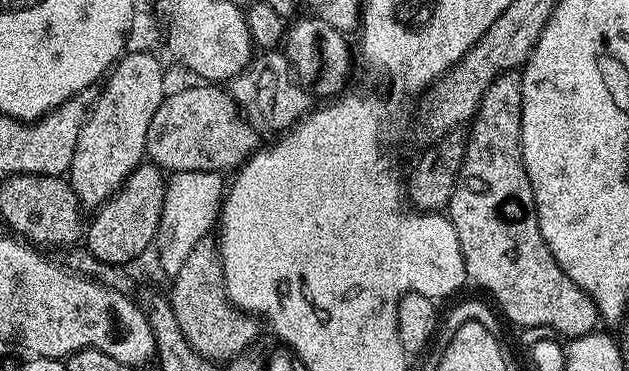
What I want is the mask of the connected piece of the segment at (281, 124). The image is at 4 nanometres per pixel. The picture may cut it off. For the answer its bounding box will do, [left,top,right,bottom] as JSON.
[228,50,312,133]

